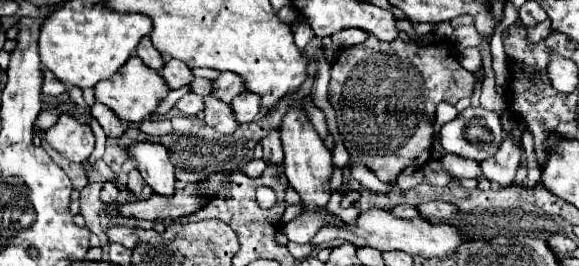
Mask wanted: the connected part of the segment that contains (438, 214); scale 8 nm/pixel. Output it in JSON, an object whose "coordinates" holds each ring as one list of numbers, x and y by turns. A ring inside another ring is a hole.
{"coordinates":[[433,200,433,202,425,202,425,204,419,204,419,214,425,218,425,220,431,220,431,222,445,222,449,218,453,218,459,210,455,204,451,202,443,202,443,200]]}

